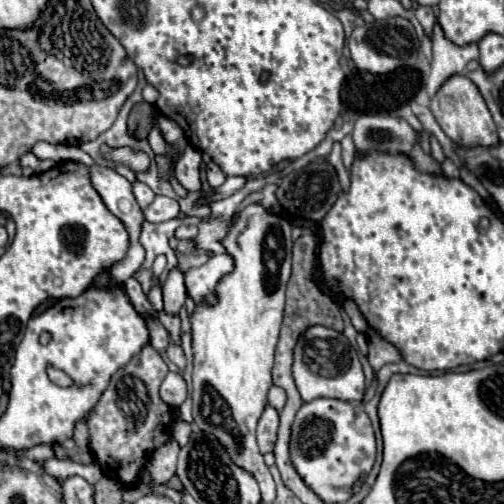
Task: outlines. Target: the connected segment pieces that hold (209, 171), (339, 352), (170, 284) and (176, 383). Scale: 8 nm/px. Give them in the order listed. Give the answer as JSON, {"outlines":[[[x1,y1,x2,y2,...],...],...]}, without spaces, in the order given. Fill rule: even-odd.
{"outlines":[[[208,162,208,168,206,168,206,178,208,178,208,184,210,186,220,186,220,184,224,184,224,180,226,180,226,174,214,164,214,162]],[[308,328,294,348,294,380,304,402,316,398,338,398,346,402,358,402,364,396,364,372,358,360,358,352,350,346,348,338,330,328]],[[174,268,168,278,166,284,162,288,162,296,164,296,164,312,170,316,176,316,178,310,184,306,186,302,186,288,184,288,184,274]],[[168,372,168,376,164,378,164,382,160,386,160,398,170,408,178,408,186,398,186,382,184,382,184,378,180,374]]]}

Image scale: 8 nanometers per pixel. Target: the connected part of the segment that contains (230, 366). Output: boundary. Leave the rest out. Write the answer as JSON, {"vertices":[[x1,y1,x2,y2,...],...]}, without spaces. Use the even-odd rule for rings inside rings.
{"vertices":[[250,204,246,206,232,226,228,228,228,234,222,240,226,254,234,258,234,270,226,276,222,276,214,288,216,292,216,304,198,302,192,316,192,354,194,354,194,370,192,370,192,400,194,400,194,424,202,432,214,434,222,444,226,444,230,456,234,456,234,462,248,472,254,474,254,478,260,484,262,500,274,500,276,498,276,484,274,478,264,464,264,458,256,444,256,424,264,412,266,406,266,392,272,386,272,364,274,364,274,348,278,342,278,332,282,324,282,312,284,312,284,292,286,282,290,278,290,258,292,258,292,224,270,210,266,210,262,204]]}

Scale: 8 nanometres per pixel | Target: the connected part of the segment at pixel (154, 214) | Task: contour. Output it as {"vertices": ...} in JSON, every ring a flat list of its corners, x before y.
{"vertices":[[156,196,154,202,142,210,146,222,166,222,176,218,178,212,180,212,178,202,166,196]]}

